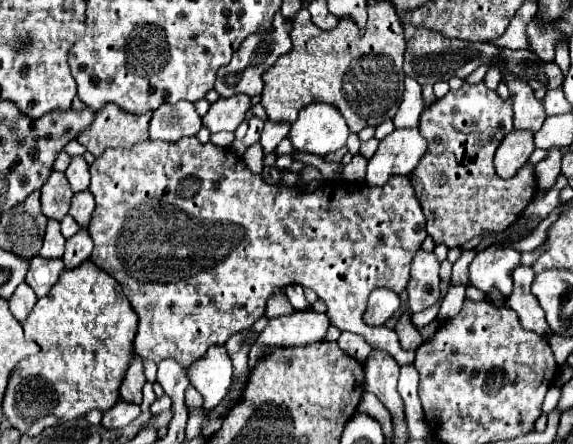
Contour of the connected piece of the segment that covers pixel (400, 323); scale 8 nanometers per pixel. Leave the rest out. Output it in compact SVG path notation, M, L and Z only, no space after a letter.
M404 290L400 295L401 300L401 316L397 320L397 326L395 326L395 332L399 334L399 344L403 350L415 350L423 340L421 340L421 334L413 328L411 324L410 316L411 312L408 306L408 293Z

